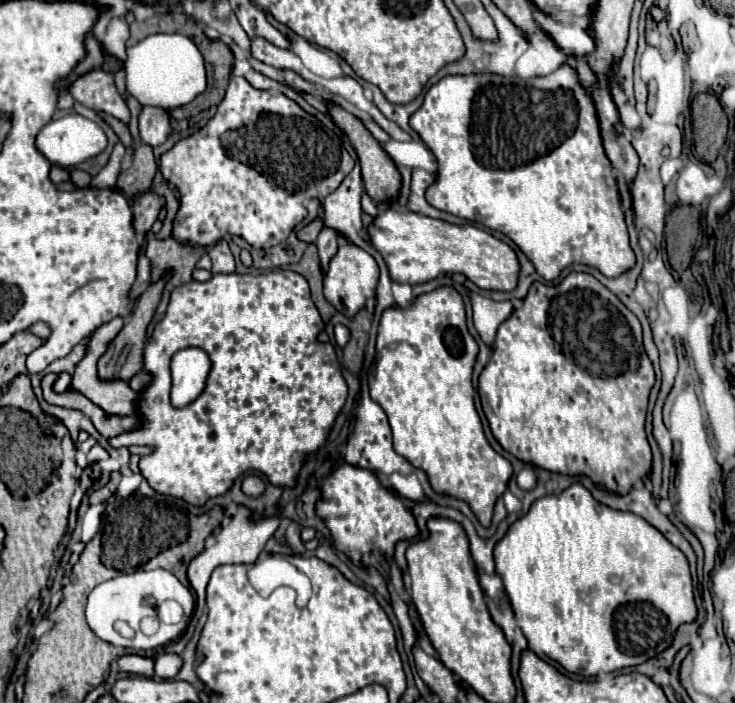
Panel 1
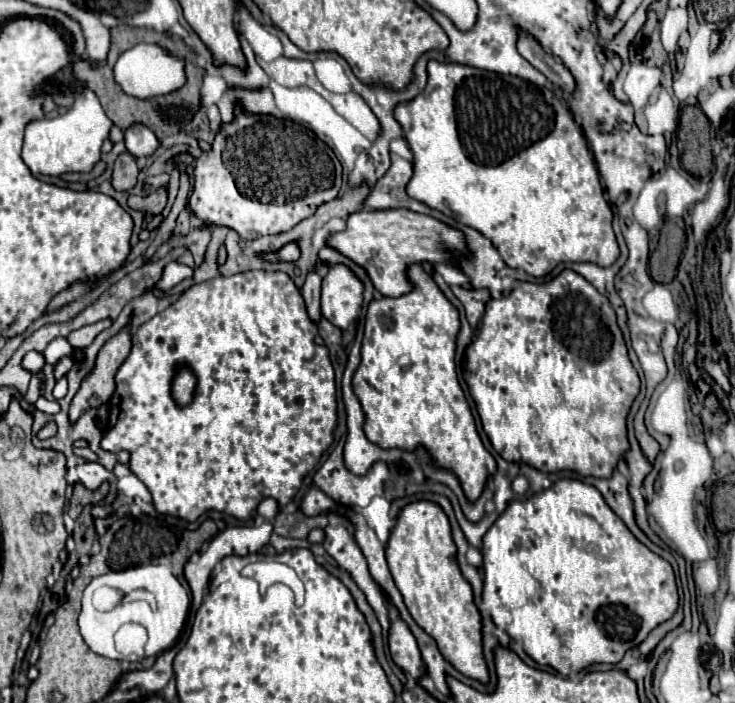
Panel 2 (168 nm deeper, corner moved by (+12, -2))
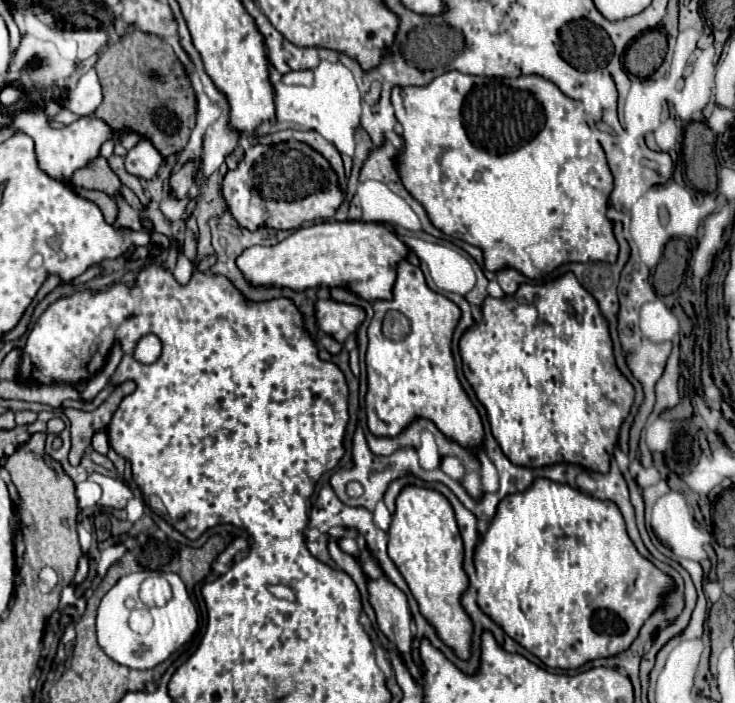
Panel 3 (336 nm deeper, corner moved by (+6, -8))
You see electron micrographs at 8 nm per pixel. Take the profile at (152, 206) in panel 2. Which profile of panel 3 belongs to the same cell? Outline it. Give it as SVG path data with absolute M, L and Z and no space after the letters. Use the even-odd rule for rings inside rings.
M190 160L190 162L186 162L178 172L172 174L172 178L170 178L172 192L174 192L178 198L186 196L188 190L190 190L190 186L192 186L192 182L194 182L194 176L196 176L196 164Z

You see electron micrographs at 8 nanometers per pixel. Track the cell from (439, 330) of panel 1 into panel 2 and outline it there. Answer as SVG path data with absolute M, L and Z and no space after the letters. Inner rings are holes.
M410 266L408 278L414 284L414 290L410 294L404 294L400 298L372 300L368 306L362 342L362 362L352 378L354 394L358 396L366 414L364 432L370 442L374 442L376 446L384 446L386 450L396 446L400 446L400 450L424 448L430 454L432 466L456 474L464 496L470 502L476 502L478 496L484 492L486 480L496 472L496 460L484 448L476 432L470 406L458 384L454 364L456 336L460 332L458 310L448 302L448 298L440 292L436 282L422 270L422 266Z

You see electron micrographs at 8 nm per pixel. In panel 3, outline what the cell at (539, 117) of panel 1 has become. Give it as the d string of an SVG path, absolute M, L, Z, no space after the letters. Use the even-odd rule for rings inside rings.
M446 72L438 78L434 78L426 86L396 86L392 90L392 106L396 112L396 120L402 130L404 148L394 156L394 166L400 174L402 184L406 190L424 206L426 214L430 216L430 222L444 234L460 238L484 252L484 266L490 272L498 272L504 268L514 268L516 272L522 272L530 280L538 280L558 268L566 262L614 262L618 256L618 242L612 232L612 224L606 218L608 210L608 196L612 192L612 174L606 162L606 154L598 140L592 136L592 130L588 128L584 120L584 108L578 100L568 98L562 94L562 90L552 84L550 80L542 76L518 76L514 80L510 78L482 78L462 72Z

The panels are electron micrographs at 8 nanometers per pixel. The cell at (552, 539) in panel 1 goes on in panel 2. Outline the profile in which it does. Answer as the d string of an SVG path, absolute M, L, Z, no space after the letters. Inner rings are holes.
M558 480L552 488L540 492L540 494L534 494L532 498L512 500L508 504L508 508L504 510L504 514L484 534L482 556L484 556L482 600L488 608L494 624L500 628L506 628L510 638L514 642L518 642L532 660L536 660L538 664L544 664L544 666L552 666L560 674L578 674L580 670L588 668L590 664L616 664L616 662L620 662L622 656L630 648L640 646L656 626L670 620L674 616L674 612L678 610L678 586L676 586L676 576L674 576L670 562L666 562L664 558L654 554L648 546L638 542L634 538L634 534L628 530L628 526L624 526L624 522L620 522L620 518L616 518L616 514L612 514L612 510L606 506L602 494L594 486L588 486L580 480Z

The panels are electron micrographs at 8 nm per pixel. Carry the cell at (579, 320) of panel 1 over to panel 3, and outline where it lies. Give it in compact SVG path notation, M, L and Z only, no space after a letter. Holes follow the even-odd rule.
M566 272L564 276L544 282L544 284L522 284L522 288L518 288L518 292L512 296L504 296L504 298L488 296L482 304L482 320L478 324L470 326L460 338L460 356L462 356L462 364L464 364L464 376L472 384L482 406L486 408L492 434L512 464L526 466L526 468L540 468L540 466L550 466L550 464L558 464L558 462L568 462L568 464L580 464L594 472L608 472L610 458L612 458L614 446L618 442L620 424L628 416L630 406L634 402L634 388L616 368L608 324L606 324L604 316L600 314L598 302L578 284L578 280L572 272Z

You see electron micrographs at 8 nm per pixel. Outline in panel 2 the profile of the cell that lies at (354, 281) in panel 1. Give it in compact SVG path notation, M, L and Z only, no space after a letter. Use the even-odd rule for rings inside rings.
M346 264L330 266L322 280L322 316L340 330L346 330L362 306L364 284Z

